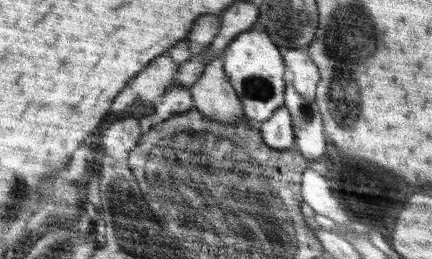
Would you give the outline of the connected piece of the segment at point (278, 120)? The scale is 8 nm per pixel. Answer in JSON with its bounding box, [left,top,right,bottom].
[259,107,294,150]

